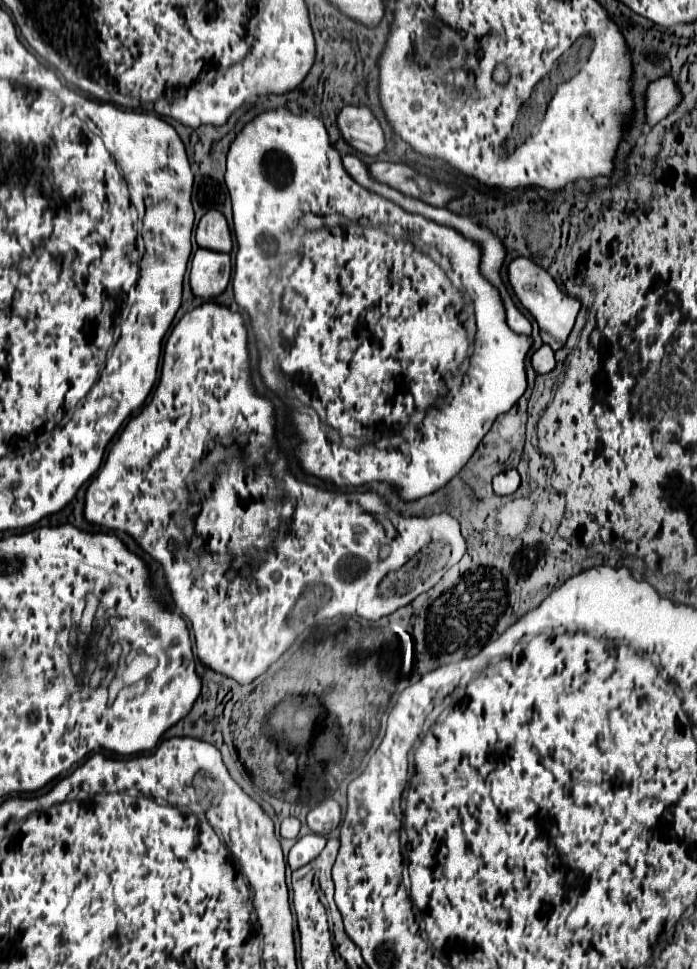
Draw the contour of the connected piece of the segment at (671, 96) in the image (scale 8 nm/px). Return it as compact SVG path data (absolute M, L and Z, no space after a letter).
M661 77L647 85L645 89L645 119L647 125L653 127L661 119L665 119L681 101L681 93L671 77Z

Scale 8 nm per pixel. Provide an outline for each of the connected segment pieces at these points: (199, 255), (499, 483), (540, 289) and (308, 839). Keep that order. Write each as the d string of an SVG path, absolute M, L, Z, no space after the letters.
M197 249L193 255L193 269L189 273L189 285L195 297L211 301L219 297L231 277L231 257L209 249Z
M513 469L513 471L505 471L505 473L499 473L495 479L493 479L493 491L497 495L511 495L515 493L519 487L519 473Z
M517 257L511 261L509 265L509 281L511 281L511 287L515 289L519 301L531 311L531 315L537 319L539 323L539 329L541 329L541 337L547 345L551 345L553 351L561 349L573 329L573 323L575 323L575 317L581 309L581 301L579 297L569 297L565 295L559 285L555 283L555 279L539 265L535 265L531 259L525 259L525 257Z
M309 833L309 835L297 839L297 843L291 847L289 857L287 857L289 867L295 871L295 869L307 865L309 861L313 861L323 851L325 843L327 843L327 837L315 835L315 833Z

